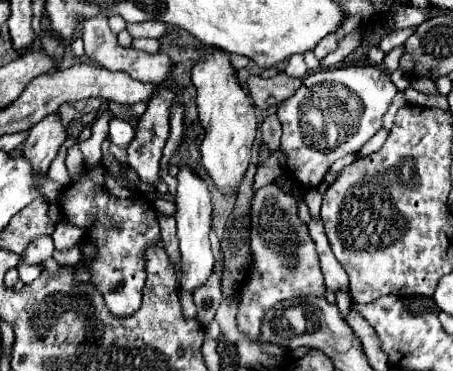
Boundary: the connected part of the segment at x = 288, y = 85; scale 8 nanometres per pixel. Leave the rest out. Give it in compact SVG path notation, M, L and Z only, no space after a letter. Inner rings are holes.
M285 72L267 80L257 74L249 74L245 80L249 96L257 108L279 106L283 100L293 96L293 92L297 92L301 82L303 82L301 78L291 78Z

